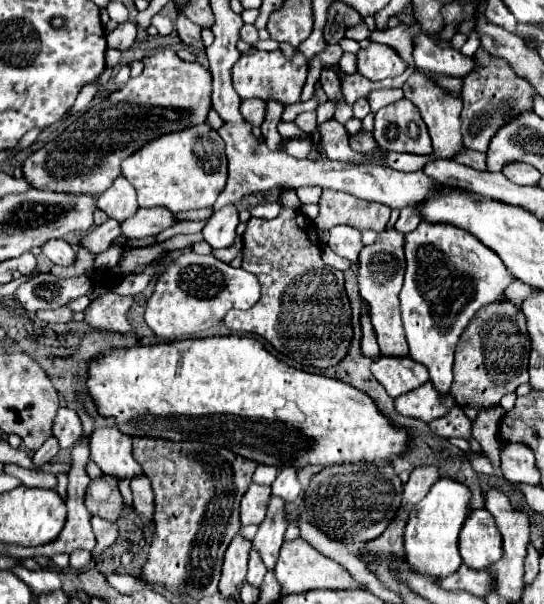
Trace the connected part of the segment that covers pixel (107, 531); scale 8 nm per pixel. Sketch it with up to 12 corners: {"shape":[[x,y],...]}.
{"shape":[[91,517],[97,545],[91,557],[97,559],[117,539],[117,523]]}

